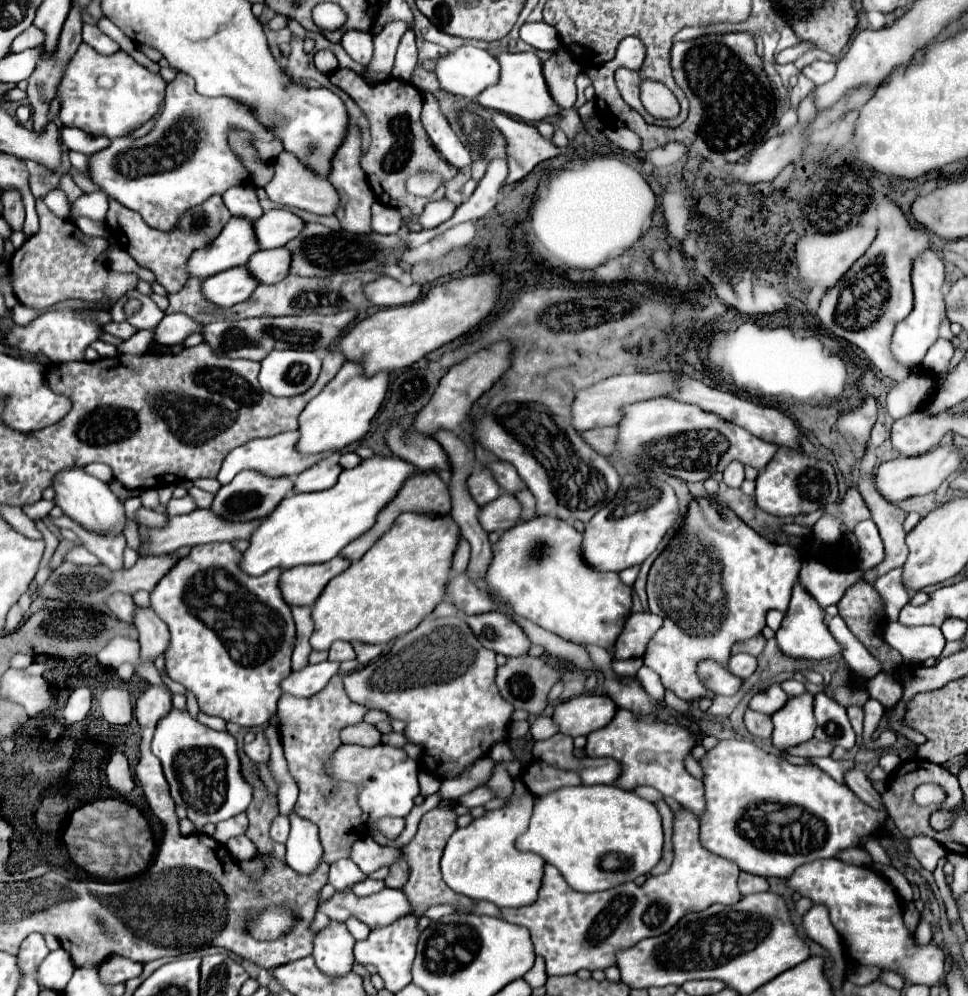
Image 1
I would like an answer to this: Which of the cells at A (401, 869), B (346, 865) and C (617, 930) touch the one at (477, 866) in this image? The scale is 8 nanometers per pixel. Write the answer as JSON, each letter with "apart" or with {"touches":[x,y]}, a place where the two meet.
{"A":"apart","B":"apart","C":{"touches":[537,893]}}

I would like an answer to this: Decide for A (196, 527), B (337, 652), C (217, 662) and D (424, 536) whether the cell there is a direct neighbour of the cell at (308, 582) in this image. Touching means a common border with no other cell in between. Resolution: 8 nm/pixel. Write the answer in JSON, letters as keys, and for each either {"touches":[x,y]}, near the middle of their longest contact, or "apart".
{"A":"apart","B":"apart","C":{"touches":[280,591]},"D":{"touches":[327,583]}}

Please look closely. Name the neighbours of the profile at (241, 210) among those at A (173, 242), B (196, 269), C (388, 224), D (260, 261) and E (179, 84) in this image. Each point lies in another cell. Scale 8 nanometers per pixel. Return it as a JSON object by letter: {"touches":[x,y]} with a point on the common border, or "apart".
{"A":{"touches":[226,206]},"B":{"touches":[243,217]},"C":"apart","D":"apart","E":{"touches":[236,185]}}

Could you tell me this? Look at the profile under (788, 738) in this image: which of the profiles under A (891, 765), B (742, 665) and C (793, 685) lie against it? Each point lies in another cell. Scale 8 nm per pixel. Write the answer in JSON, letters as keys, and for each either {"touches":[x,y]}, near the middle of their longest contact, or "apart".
{"A":"apart","B":"apart","C":{"touches":[798,694]}}

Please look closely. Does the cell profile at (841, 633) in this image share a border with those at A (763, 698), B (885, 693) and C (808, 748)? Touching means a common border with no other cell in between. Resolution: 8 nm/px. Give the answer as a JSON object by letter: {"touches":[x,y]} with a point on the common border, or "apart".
{"A":"apart","B":{"touches":[872,677]},"C":"apart"}

